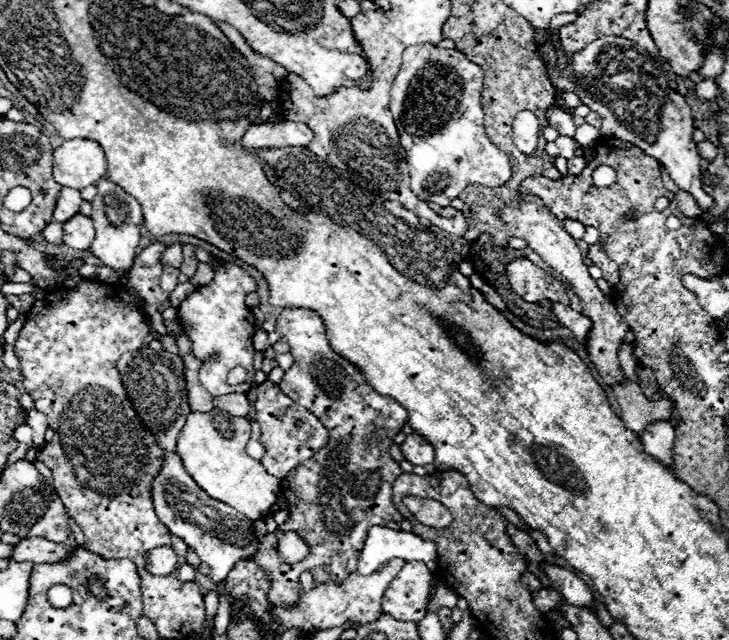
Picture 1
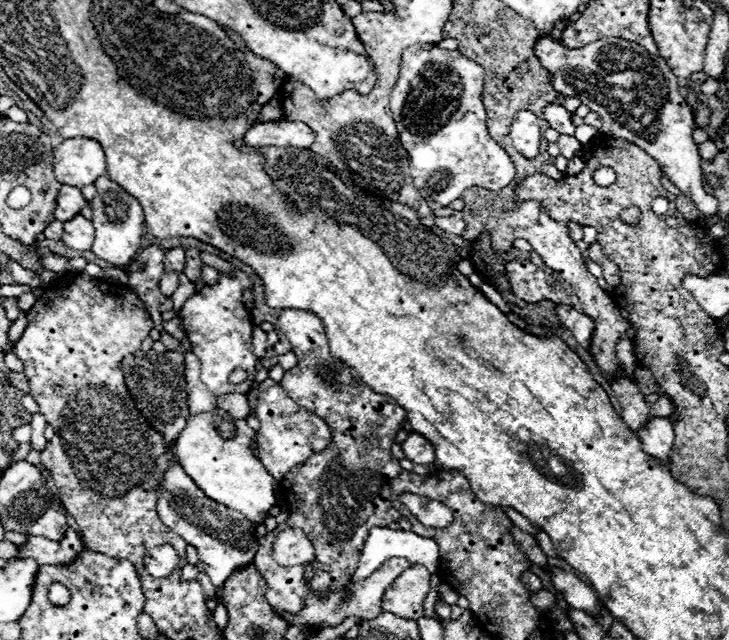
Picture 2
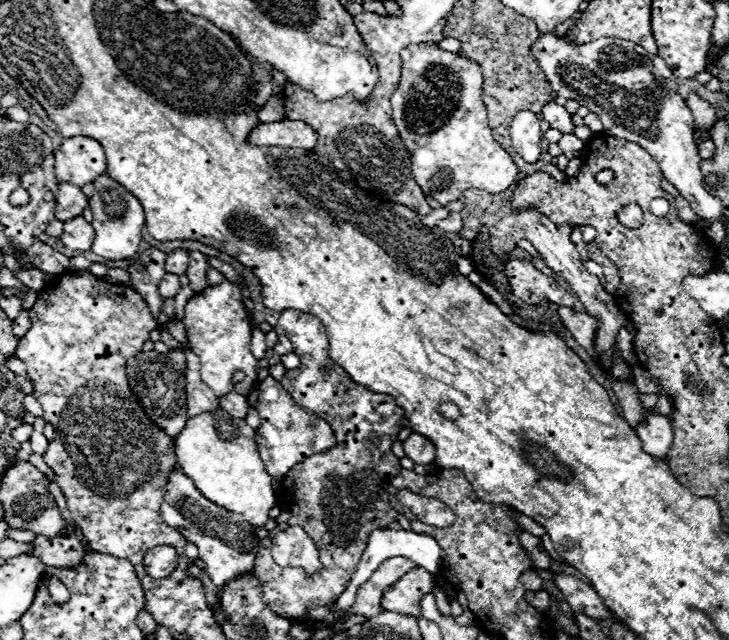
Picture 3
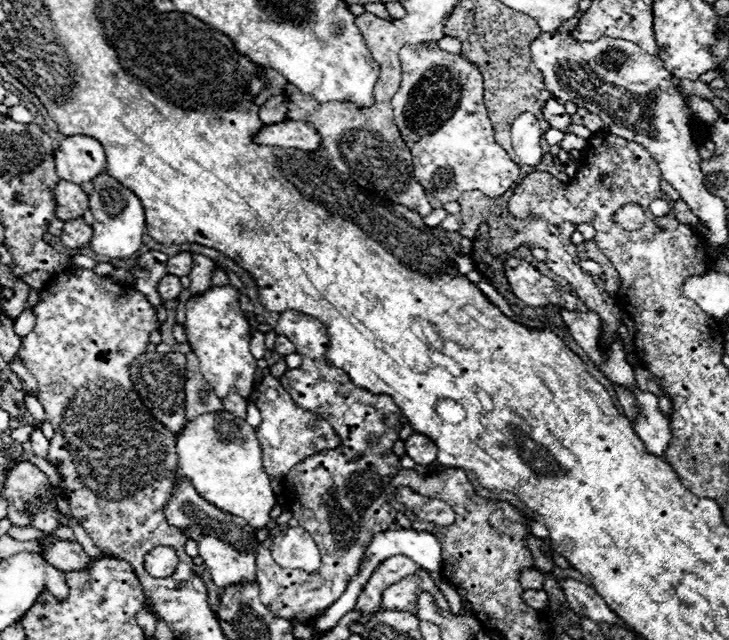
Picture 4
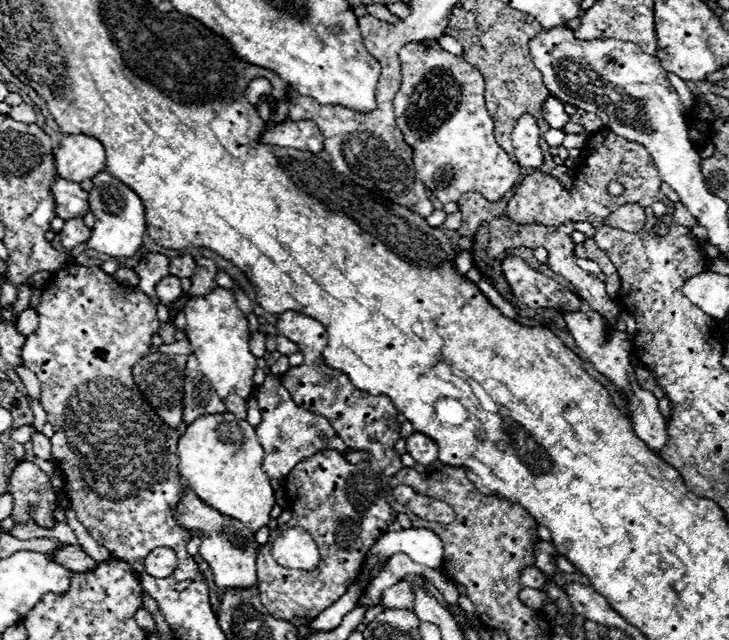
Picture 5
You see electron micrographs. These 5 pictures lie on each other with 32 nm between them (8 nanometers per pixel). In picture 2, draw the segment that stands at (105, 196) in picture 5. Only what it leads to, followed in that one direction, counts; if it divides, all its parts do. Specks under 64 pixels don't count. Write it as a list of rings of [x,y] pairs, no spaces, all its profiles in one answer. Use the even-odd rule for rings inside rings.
[[[98,178],[94,182],[96,186],[96,196],[90,200],[92,206],[92,224],[96,230],[96,238],[92,244],[92,252],[116,266],[116,268],[128,268],[136,256],[136,250],[140,248],[140,240],[142,240],[142,226],[144,226],[144,212],[140,202],[128,194],[122,186],[118,186],[116,182],[112,182],[110,178]]]

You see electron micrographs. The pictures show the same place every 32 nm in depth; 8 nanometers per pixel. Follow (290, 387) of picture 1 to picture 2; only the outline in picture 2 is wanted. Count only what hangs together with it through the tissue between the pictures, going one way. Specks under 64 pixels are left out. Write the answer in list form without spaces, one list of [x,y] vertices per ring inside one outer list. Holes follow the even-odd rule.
[[[286,308],[276,320],[276,330],[290,342],[292,352],[298,358],[298,364],[284,374],[280,386],[284,386],[284,392],[296,404],[312,410],[332,430],[330,446],[300,466],[294,466],[282,480],[290,518],[278,528],[304,530],[306,538],[314,546],[316,562],[322,564],[313,572],[311,587],[308,582],[302,582],[306,566],[276,564],[270,534],[258,540],[260,546],[254,558],[256,568],[268,582],[266,602],[272,610],[298,612],[310,594],[324,596],[330,589],[320,588],[339,590],[348,582],[356,572],[370,528],[388,526],[390,522],[400,520],[400,512],[390,502],[390,482],[402,472],[402,468],[390,454],[390,446],[406,422],[406,410],[392,398],[380,396],[370,386],[364,386],[364,382],[352,376],[352,370],[348,370],[344,362],[330,354],[322,320],[316,314]],[[317,576],[322,576],[322,579],[317,581]]]

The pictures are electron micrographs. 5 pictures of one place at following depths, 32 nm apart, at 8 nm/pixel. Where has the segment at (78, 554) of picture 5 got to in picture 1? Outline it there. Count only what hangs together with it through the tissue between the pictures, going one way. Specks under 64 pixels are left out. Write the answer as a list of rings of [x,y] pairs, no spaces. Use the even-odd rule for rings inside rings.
[[[70,534],[70,538],[62,544],[44,540],[44,538],[28,538],[28,540],[20,540],[14,550],[10,560],[14,562],[34,562],[34,564],[44,564],[44,562],[58,562],[64,556],[68,556],[70,552],[74,552],[78,546],[74,542],[74,536]]]

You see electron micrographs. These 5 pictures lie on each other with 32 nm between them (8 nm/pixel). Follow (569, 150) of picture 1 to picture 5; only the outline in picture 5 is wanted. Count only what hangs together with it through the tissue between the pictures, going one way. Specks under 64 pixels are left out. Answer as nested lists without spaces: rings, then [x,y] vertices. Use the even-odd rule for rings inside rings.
[[[566,134],[562,146],[564,148],[578,148],[580,150],[580,148],[586,146],[586,136],[582,136],[582,134]]]

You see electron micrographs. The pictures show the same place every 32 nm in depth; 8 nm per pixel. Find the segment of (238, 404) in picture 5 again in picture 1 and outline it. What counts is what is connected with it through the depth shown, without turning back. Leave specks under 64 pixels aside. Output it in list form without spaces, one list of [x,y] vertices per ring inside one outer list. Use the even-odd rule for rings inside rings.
[[[224,394],[224,396],[216,396],[212,402],[216,408],[230,412],[232,416],[248,416],[250,412],[250,404],[246,394]]]

